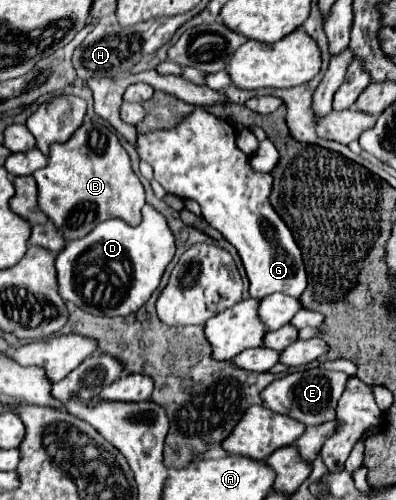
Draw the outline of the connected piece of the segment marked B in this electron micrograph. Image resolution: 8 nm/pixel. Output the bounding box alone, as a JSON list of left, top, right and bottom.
[34,120,144,240]

